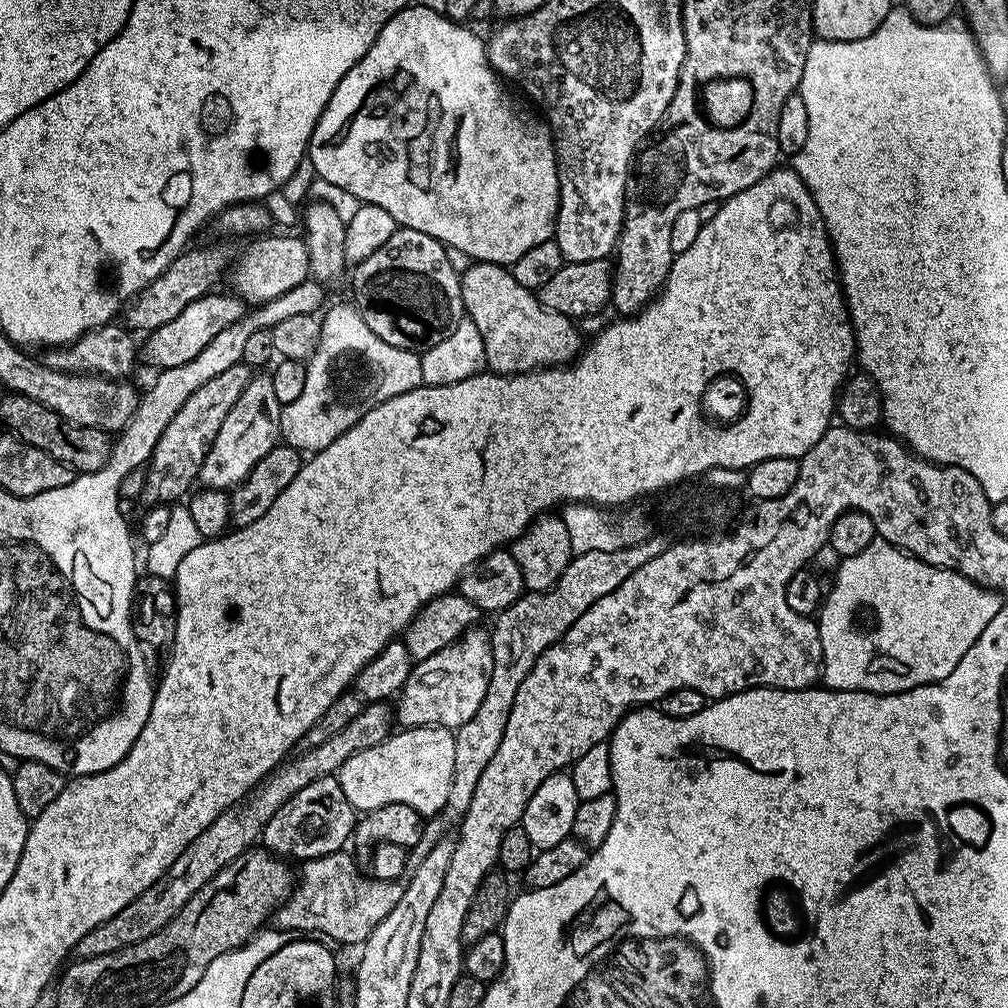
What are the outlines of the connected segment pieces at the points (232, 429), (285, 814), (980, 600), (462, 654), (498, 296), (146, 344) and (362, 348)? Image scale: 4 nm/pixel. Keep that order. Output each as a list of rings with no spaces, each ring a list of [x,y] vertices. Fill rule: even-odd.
[[[256,374],[242,390],[241,397],[230,410],[222,428],[214,440],[213,448],[202,463],[199,483],[206,488],[231,490],[241,482],[274,450],[282,440],[282,406],[274,395],[274,382],[271,375]]]
[[[335,775],[318,778],[310,786],[302,786],[294,798],[290,798],[264,824],[262,844],[276,854],[289,852],[297,862],[317,860],[331,852],[341,851],[351,841],[352,829],[356,827],[358,813],[346,802],[342,786]]]
[[[879,538],[870,542],[870,546],[866,546],[866,550],[862,550],[862,554],[845,556],[839,563],[840,569],[836,572],[836,581],[833,582],[832,588],[830,584],[827,589],[818,613],[822,658],[824,659],[822,680],[827,687],[834,688],[837,692],[879,692],[887,694],[889,692],[905,692],[911,688],[921,688],[924,684],[937,684],[939,680],[950,674],[950,670],[954,670],[954,666],[958,666],[958,662],[962,662],[966,650],[970,650],[970,646],[974,646],[974,642],[978,642],[978,634],[982,634],[982,630],[986,630],[986,626],[990,626],[990,618],[994,618],[994,614],[998,614],[1002,603],[1001,593],[991,588],[981,588],[970,578],[952,572],[948,568],[930,566],[918,557],[910,556],[903,552],[901,548],[895,548],[887,540]]]
[[[480,627],[468,628],[454,643],[413,667],[394,704],[394,720],[401,729],[455,730],[474,718],[478,706],[482,706],[482,698],[486,698],[486,686],[490,686],[490,674],[494,670],[492,637],[487,627]]]
[[[474,262],[460,278],[464,314],[474,322],[482,341],[491,371],[502,376],[535,372],[541,368],[564,366],[582,351],[580,332],[567,316],[542,306],[533,289],[522,286],[503,264]]]
[[[213,290],[207,296],[198,298],[198,302],[190,302],[178,318],[166,322],[166,326],[158,326],[155,330],[147,333],[142,340],[142,360],[153,364],[153,369],[163,370],[182,366],[190,362],[190,358],[198,358],[203,348],[210,343],[226,326],[238,322],[246,313],[246,305],[239,296],[227,294],[219,296],[219,291]]]
[[[351,303],[336,304],[320,321],[318,354],[306,364],[306,387],[286,405],[286,440],[304,454],[326,450],[374,406],[423,385],[420,352],[382,342]]]

